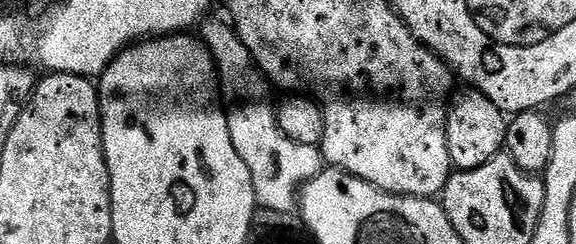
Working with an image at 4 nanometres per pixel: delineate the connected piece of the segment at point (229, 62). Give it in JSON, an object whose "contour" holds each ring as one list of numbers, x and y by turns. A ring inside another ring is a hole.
{"contour":[[221,21,200,22,200,40,213,54,219,78,219,92,223,98,227,128,231,130,231,143,239,151,239,159,251,171,255,199,262,209,292,213,298,208,301,187,326,168,325,158,316,145,295,143,279,131,275,97,269,94,270,82,265,80,261,68,255,63,251,51,243,47,236,28]]}

